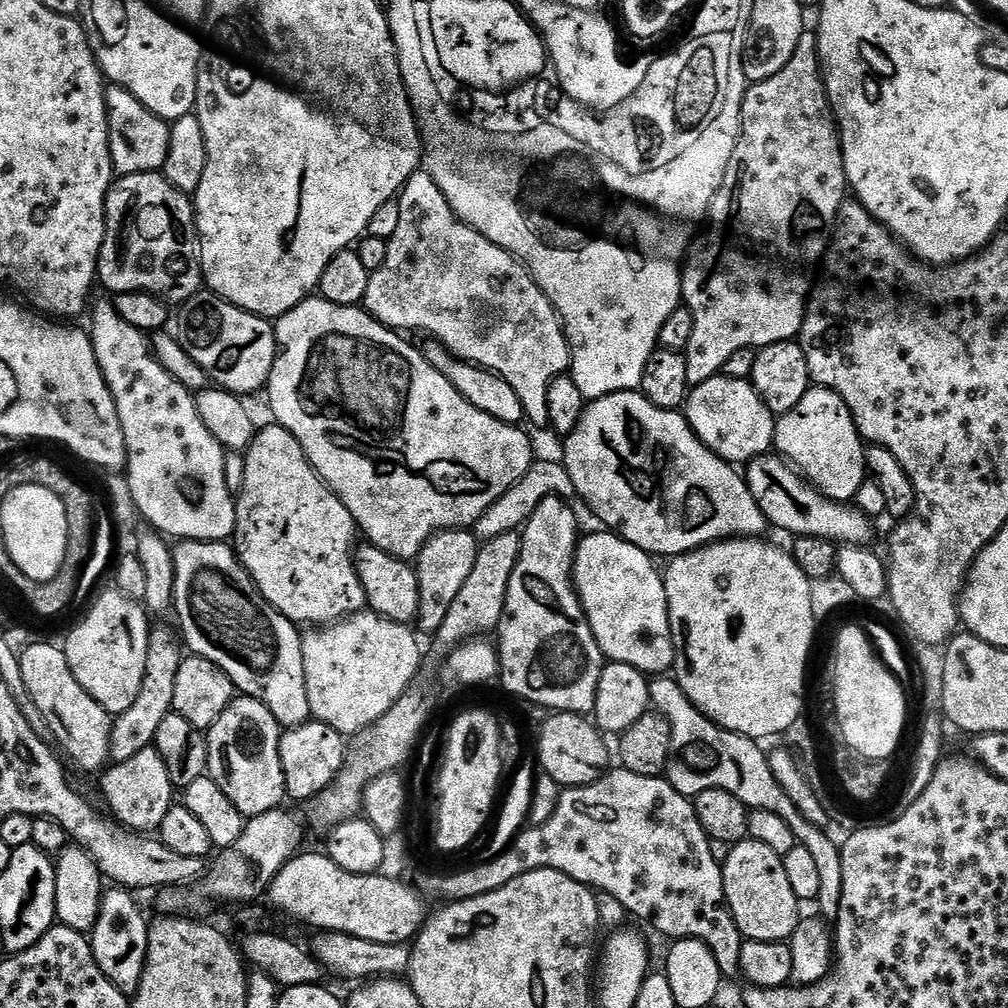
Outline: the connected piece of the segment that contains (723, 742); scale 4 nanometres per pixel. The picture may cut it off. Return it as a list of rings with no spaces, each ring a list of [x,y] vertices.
[[[660,674],[648,685],[648,699],[651,707],[670,722],[670,758],[666,779],[678,794],[695,798],[702,790],[726,790],[726,794],[734,794],[738,802],[742,802],[749,810],[770,810],[770,814],[778,814],[794,830],[797,844],[806,846],[814,857],[814,867],[818,870],[818,898],[815,907],[820,907],[819,915],[825,921],[835,922],[842,902],[842,858],[841,845],[835,844],[827,836],[825,829],[807,821],[799,812],[794,802],[787,797],[786,791],[774,778],[770,770],[769,753],[760,748],[757,741],[749,736],[734,734],[725,728],[719,728],[714,721],[706,718],[686,698],[675,678],[668,674]]]

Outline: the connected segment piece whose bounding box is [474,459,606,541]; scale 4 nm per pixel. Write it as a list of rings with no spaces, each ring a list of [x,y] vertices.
[[[537,459],[519,484],[515,484],[510,490],[506,490],[506,494],[502,494],[502,498],[495,500],[476,519],[474,525],[475,535],[481,541],[485,541],[494,538],[498,534],[506,534],[507,532],[523,529],[524,525],[528,523],[528,520],[534,514],[534,510],[540,505],[540,501],[545,500],[550,495],[558,496],[560,499],[565,500],[566,503],[571,504],[576,515],[577,525],[582,526],[585,533],[602,534],[605,532],[606,529],[602,518],[598,518],[598,514],[594,514],[594,510],[590,510],[586,506],[586,502],[580,499],[580,495],[574,490],[574,482],[570,482],[570,474],[564,469],[563,463],[559,459]]]

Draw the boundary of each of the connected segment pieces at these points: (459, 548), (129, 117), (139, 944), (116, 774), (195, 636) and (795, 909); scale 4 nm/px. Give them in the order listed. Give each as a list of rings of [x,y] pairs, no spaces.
[[[468,530],[437,532],[435,536],[431,536],[424,543],[423,550],[414,561],[416,577],[418,578],[418,612],[414,624],[421,633],[424,631],[428,634],[435,634],[442,626],[442,622],[446,622],[446,613],[450,611],[454,598],[458,598],[458,590],[462,590],[462,586],[466,586],[466,578],[470,578],[470,570],[474,570],[474,562],[480,553],[480,545],[481,541]]]
[[[109,87],[104,93],[108,107],[108,145],[112,155],[112,167],[120,176],[139,172],[161,171],[170,150],[169,121],[156,116],[134,94],[124,88]]]
[[[119,886],[105,891],[104,899],[100,901],[100,918],[90,933],[92,953],[102,974],[106,974],[116,989],[129,998],[136,995],[142,982],[142,970],[146,966],[148,953],[149,925],[149,921],[144,920],[143,910],[136,905],[132,896],[135,895],[131,891]]]
[[[156,747],[142,750],[142,754],[134,754],[134,758],[126,758],[126,762],[121,764],[112,764],[104,774],[100,780],[100,788],[104,791],[105,802],[108,803],[107,811],[131,831],[141,834],[155,833],[162,826],[162,818],[166,818],[174,803],[170,774],[166,774],[166,762],[162,762]]]
[[[186,540],[175,545],[172,557],[176,575],[174,613],[180,619],[178,628],[187,651],[214,662],[214,666],[218,666],[232,679],[237,693],[262,702],[262,706],[274,714],[281,729],[297,728],[309,723],[312,711],[302,658],[301,629],[277,608],[270,606],[270,602],[266,602],[248,571],[240,565],[235,551],[227,543]]]
[[[754,839],[741,840],[740,843],[731,845],[727,849],[728,857],[723,857],[724,869],[724,901],[732,912],[734,922],[738,926],[740,935],[745,941],[761,940],[767,944],[787,941],[794,934],[798,922],[802,918],[802,901],[796,897],[790,887],[790,881],[786,879],[786,866],[783,856],[774,854],[770,846]]]

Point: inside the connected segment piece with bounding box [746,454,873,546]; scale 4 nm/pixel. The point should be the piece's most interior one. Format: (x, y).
(787, 500)

